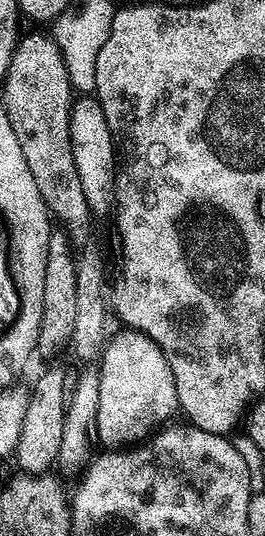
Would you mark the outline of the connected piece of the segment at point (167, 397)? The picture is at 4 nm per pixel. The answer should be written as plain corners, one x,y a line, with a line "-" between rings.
123,328
121,332
115,337
113,334
107,340
97,366
100,375
100,411
96,415
94,431
97,444
99,441
101,448
106,451
121,451
145,442
151,434
161,430
171,420
169,417
173,413
179,412
176,383
172,367
168,367
168,359
164,359
164,351
160,351
160,347
152,343
152,339
134,329

